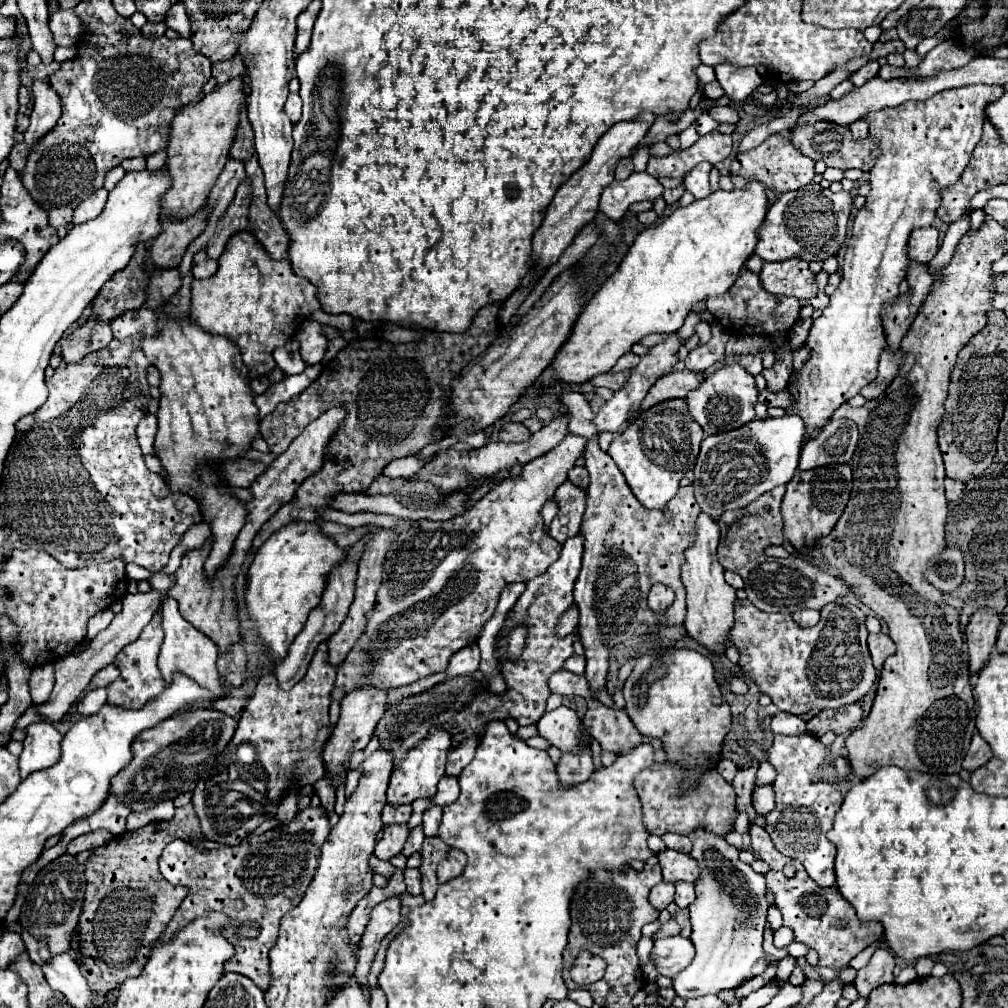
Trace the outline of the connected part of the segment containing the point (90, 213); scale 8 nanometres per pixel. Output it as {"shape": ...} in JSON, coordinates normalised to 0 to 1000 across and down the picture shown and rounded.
{"shape":[[[99,187],[97,190],[89,192],[89,194],[87,194],[81,202],[77,202],[77,206],[73,208],[71,222],[81,222],[81,220],[87,220],[87,218],[95,216],[95,214],[103,208],[105,196],[107,196],[107,188],[105,188],[105,187]]]}

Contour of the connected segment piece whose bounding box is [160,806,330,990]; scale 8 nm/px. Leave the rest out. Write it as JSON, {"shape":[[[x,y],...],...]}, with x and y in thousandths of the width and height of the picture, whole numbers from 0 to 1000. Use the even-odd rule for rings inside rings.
{"shape":[[[319,800],[310,802],[310,808],[296,808],[296,812],[284,819],[270,821],[256,829],[244,829],[236,839],[218,839],[214,843],[196,843],[185,833],[169,835],[159,849],[159,865],[169,877],[187,881],[187,889],[171,909],[163,929],[173,931],[185,917],[202,909],[206,903],[216,903],[228,911],[228,919],[254,915],[260,919],[256,931],[236,931],[232,927],[232,948],[222,956],[222,964],[240,966],[260,982],[268,980],[268,956],[266,944],[276,933],[278,913],[284,905],[294,901],[304,885],[312,865],[315,861],[315,849],[323,829],[327,827],[325,810]],[[276,825],[282,825],[278,831]],[[298,837],[298,839],[288,839]],[[282,847],[282,849],[278,849]]]}

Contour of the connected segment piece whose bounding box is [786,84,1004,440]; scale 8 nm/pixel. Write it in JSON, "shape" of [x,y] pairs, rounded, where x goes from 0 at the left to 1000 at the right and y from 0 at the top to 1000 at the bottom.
{"shape":[[[978,83],[956,85],[948,89],[931,91],[919,101],[899,101],[891,107],[877,107],[871,111],[863,111],[857,117],[863,123],[863,135],[867,135],[875,147],[873,157],[863,169],[865,188],[859,194],[859,202],[851,208],[847,216],[845,234],[839,244],[839,254],[835,264],[837,272],[835,280],[823,294],[823,302],[806,319],[804,331],[800,335],[800,343],[804,345],[804,355],[782,381],[782,389],[788,395],[788,401],[780,407],[780,411],[796,413],[800,421],[800,437],[812,433],[812,429],[823,419],[825,411],[869,375],[871,357],[875,347],[879,345],[879,333],[873,310],[879,298],[887,298],[891,294],[891,282],[899,274],[899,266],[903,262],[899,252],[901,234],[907,226],[925,224],[929,216],[929,206],[933,202],[933,188],[946,183],[946,179],[952,177],[958,163],[962,161],[964,149],[968,147],[974,135],[976,105],[990,99],[990,95],[994,93],[996,93],[994,85],[978,85]]]}

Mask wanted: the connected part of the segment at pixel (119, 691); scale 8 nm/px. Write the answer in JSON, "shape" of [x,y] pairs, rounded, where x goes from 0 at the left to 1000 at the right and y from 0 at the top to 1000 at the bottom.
{"shape":[[[155,607],[153,613],[149,615],[149,619],[141,625],[139,633],[135,637],[131,637],[129,641],[121,643],[117,647],[117,651],[113,653],[113,659],[117,659],[119,671],[117,671],[117,675],[113,675],[107,681],[107,698],[137,704],[137,702],[143,702],[149,694],[153,694],[153,690],[159,690],[161,683],[165,683],[165,677],[163,677],[163,673],[155,661],[157,647],[161,641],[161,631],[163,631],[159,619],[161,619],[161,609]]]}

